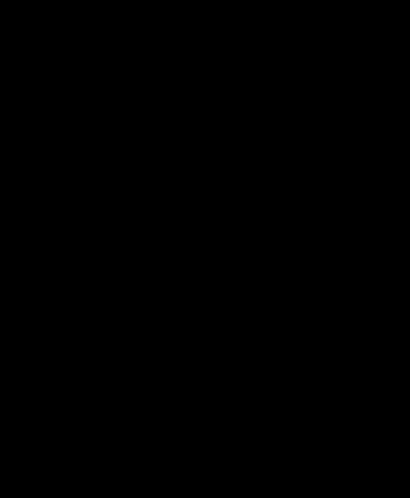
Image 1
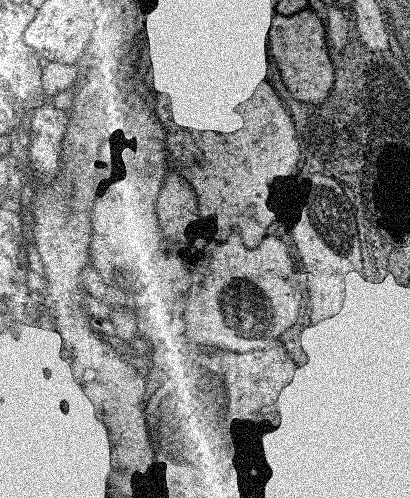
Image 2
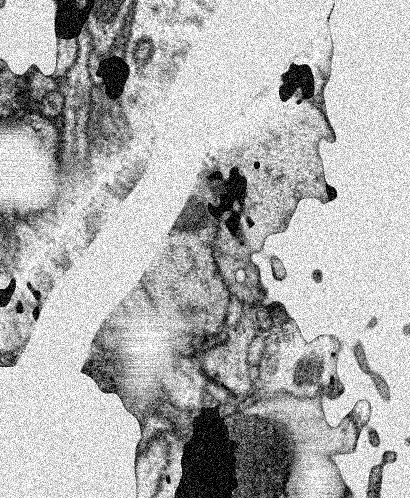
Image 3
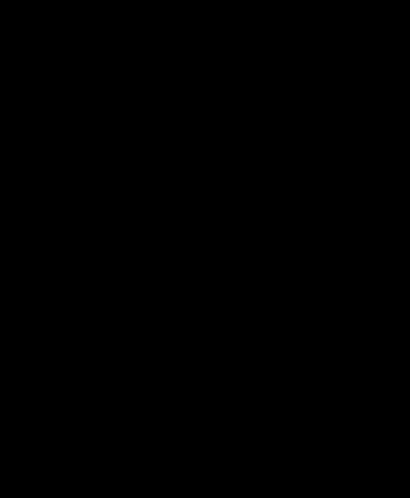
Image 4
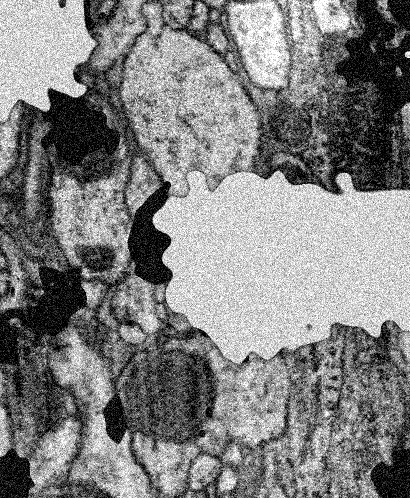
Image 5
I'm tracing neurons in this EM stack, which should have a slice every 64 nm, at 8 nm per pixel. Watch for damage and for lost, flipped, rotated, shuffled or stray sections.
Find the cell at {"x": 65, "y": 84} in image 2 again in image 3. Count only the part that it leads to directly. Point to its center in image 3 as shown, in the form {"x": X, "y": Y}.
{"x": 41, "y": 86}

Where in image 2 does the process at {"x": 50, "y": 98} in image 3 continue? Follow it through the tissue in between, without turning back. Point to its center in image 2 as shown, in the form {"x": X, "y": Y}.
{"x": 64, "y": 100}

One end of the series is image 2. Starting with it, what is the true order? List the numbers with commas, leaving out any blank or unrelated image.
2, 5, 3

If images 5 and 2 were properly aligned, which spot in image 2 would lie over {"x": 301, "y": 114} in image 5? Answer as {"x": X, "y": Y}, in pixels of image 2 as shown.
{"x": 337, "y": 133}

